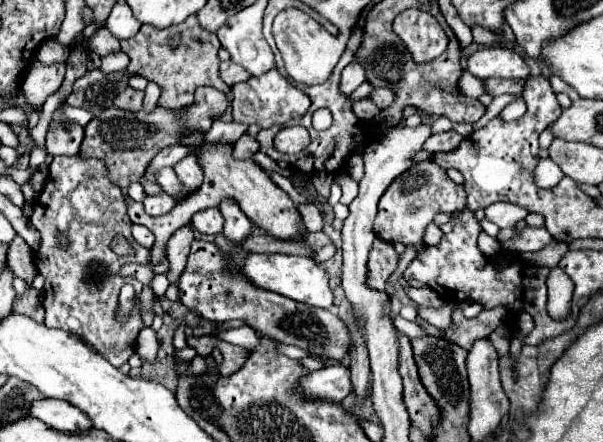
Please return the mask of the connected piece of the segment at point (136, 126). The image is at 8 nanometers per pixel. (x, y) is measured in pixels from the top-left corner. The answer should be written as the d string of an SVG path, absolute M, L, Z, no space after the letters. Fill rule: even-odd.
M110 107L110 109L104 109L98 117L94 117L86 125L84 141L80 145L80 157L102 159L106 163L110 181L114 185L118 185L122 189L122 193L126 195L128 185L132 181L138 181L144 175L148 163L154 159L154 155L162 147L176 145L184 131L198 129L198 131L206 133L210 129L214 117L216 115L204 115L196 107L188 107L188 109L182 109L182 111L170 111L170 109L156 107L152 113L146 113L144 117L138 117L138 113L130 113L130 111ZM180 117L182 117L182 125L180 125Z

